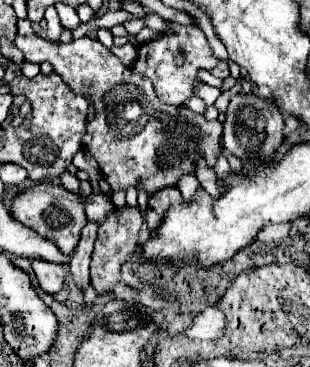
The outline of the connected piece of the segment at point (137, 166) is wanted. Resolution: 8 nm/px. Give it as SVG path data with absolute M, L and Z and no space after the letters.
M18 20L18 34L16 34L16 46L24 52L24 58L28 62L52 64L54 72L70 86L74 94L90 94L90 102L96 104L96 116L88 122L88 130L82 138L82 146L90 150L90 154L96 158L102 174L110 182L112 190L126 190L128 186L138 186L138 180L142 182L144 190L148 194L158 192L166 186L176 186L176 180L182 174L194 174L194 162L204 156L210 166L214 166L218 152L220 152L220 138L222 138L222 122L218 120L206 120L202 114L190 112L184 106L170 106L156 98L152 82L148 78L132 72L132 68L124 66L108 48L104 48L98 40L92 40L88 36L80 40L72 40L68 44L64 42L52 42L48 38L36 36L36 32L30 26L30 20Z

